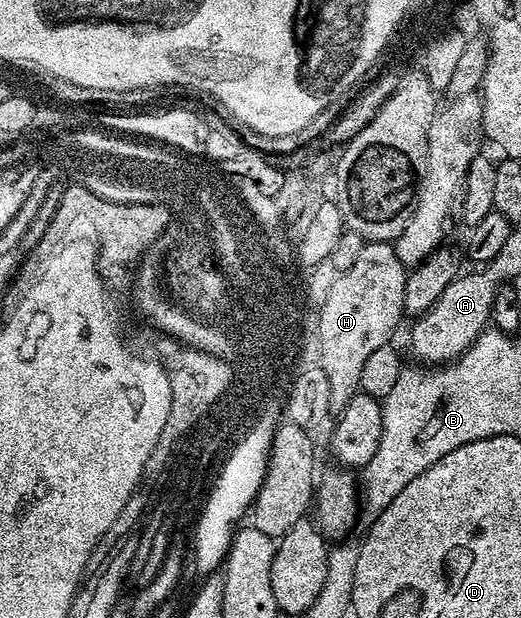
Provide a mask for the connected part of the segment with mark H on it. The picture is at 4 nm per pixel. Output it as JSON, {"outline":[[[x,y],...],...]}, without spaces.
{"outline":[[[393,242],[372,243],[364,245],[360,257],[356,257],[356,262],[352,264],[352,269],[343,271],[332,281],[332,289],[328,289],[328,297],[317,308],[318,319],[316,325],[320,329],[323,338],[323,362],[326,370],[324,377],[328,377],[328,393],[330,394],[330,410],[337,413],[343,411],[352,401],[354,395],[359,394],[360,369],[368,361],[368,356],[375,349],[387,346],[390,339],[398,331],[398,326],[404,320],[404,285],[408,271],[398,262],[394,252]]]}

